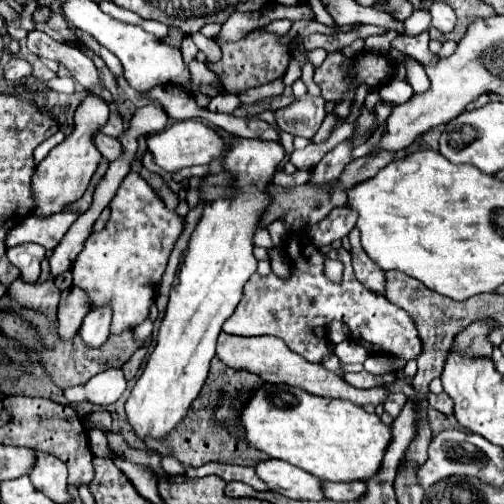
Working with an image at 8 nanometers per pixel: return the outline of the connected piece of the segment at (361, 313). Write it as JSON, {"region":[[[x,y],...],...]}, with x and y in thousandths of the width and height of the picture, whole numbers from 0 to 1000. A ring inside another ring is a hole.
{"region":[[[593,462],[581,466],[573,478],[569,478],[569,506],[581,522],[581,546],[573,558],[562,558],[554,550],[546,550],[542,542],[534,550],[518,550],[514,542],[502,542],[498,554],[490,558],[486,565],[486,577],[482,577],[482,593],[478,601],[470,605],[466,621],[446,637],[442,645],[442,657],[454,661],[454,665],[486,665],[486,669],[498,669],[498,665],[546,665],[554,673],[562,673],[569,681],[569,688],[585,700],[593,700],[597,708],[605,708],[609,716],[617,720],[637,720],[637,708],[657,700],[649,681],[645,681],[645,649],[649,641],[657,641],[661,633],[673,633],[681,641],[692,645],[696,661],[708,665],[708,653],[712,653],[712,669],[716,669],[716,681],[728,685],[732,696],[744,696],[744,700],[768,700],[768,704],[784,704],[784,708],[796,708],[796,712],[823,712],[831,700],[835,700],[835,669],[823,653],[823,637],[788,605],[772,601],[760,585],[752,581],[740,581],[736,573],[720,569],[704,542],[700,542],[700,530],[696,530],[696,502],[688,494],[673,494],[673,498],[653,498],[653,514],[669,514],[681,522],[681,550],[673,562],[657,558],[645,550],[645,538],[641,538],[641,522],[645,522],[645,510],[633,506],[633,498],[625,498],[625,486],[621,482],[597,482],[597,470]]]}

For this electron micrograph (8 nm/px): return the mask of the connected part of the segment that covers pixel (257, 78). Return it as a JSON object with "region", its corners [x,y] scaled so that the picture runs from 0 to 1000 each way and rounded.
{"region":[[[506,58],[490,73],[466,81],[466,85],[435,81],[431,89],[438,93],[438,117],[431,125],[411,121],[411,137],[423,141],[446,165],[446,173],[450,173],[446,181],[466,185],[466,188],[498,177],[498,173],[514,173],[534,161],[558,157],[569,141],[573,113],[577,113],[573,85],[558,85],[558,69],[534,65],[526,58]]]}

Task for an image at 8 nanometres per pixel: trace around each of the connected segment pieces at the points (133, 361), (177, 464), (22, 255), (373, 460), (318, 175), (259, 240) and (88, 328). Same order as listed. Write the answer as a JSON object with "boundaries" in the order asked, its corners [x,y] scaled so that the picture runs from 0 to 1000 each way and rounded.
{"boundaries":[[[[280,688],[248,724],[244,724],[244,740],[248,740],[248,752],[264,752],[268,744],[272,744],[272,736],[276,736],[276,728],[280,728],[280,720],[284,720],[284,712],[288,712],[288,704],[292,704],[292,692],[288,688]]],[[[343,903],[323,907],[323,911],[319,911],[319,923],[323,923],[323,931],[327,931],[335,942],[355,942],[355,938],[367,938],[367,935],[371,935],[367,923],[363,923],[359,915],[351,915],[351,907],[343,907]]],[[[50,482],[46,490],[18,494],[14,510],[42,538],[42,558],[65,565],[77,554],[81,518],[89,514],[85,490],[69,490],[69,482]]],[[[534,760],[514,768],[494,804],[486,804],[478,847],[490,859],[494,883],[661,958],[728,954],[748,942],[780,871],[776,843],[764,843],[744,819],[728,819],[712,804],[609,784],[609,776],[569,764],[542,768]]],[[[681,280],[661,300],[653,300],[625,335],[617,335],[617,367],[665,363],[688,323],[696,323],[696,288],[692,280]]],[[[510,454],[510,462],[506,462],[506,486],[514,486],[514,490],[526,490],[526,494],[546,494],[550,486],[538,478],[538,470],[534,470],[534,458],[530,454]]],[[[192,609],[177,617],[173,629],[165,633],[157,665],[173,685],[196,688],[212,677],[216,649],[220,649],[220,609]]]]}

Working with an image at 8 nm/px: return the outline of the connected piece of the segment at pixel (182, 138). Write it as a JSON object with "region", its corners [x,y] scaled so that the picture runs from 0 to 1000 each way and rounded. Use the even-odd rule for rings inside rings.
{"region":[[[351,240],[339,252],[323,256],[319,264],[292,272],[292,300],[304,308],[304,319],[319,335],[343,343],[343,339],[383,331],[383,327],[411,327],[423,315],[435,315],[446,304],[446,280],[438,276],[431,256],[399,240]]]}

